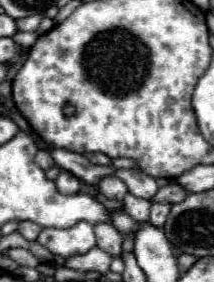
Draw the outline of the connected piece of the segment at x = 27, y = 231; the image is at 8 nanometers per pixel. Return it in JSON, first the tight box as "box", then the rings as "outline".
{"box":[19,221,43,241],"outline":[[[21,221],[21,223],[19,223],[19,233],[21,233],[25,239],[29,239],[29,241],[35,241],[41,229],[43,229],[43,227],[37,225],[37,223],[33,223],[33,221]]]}

